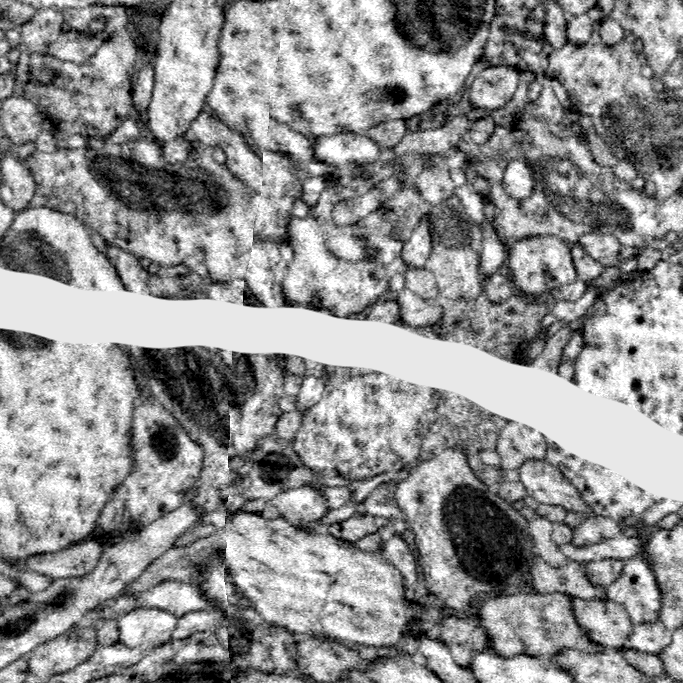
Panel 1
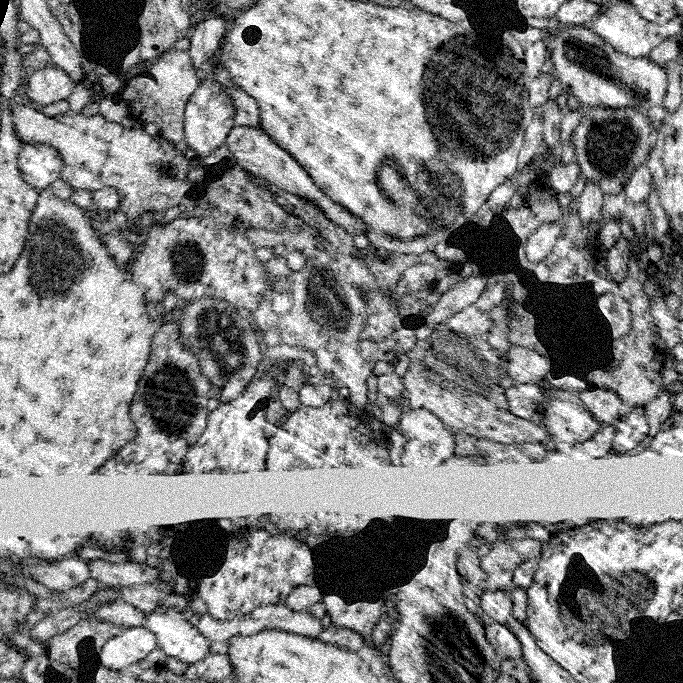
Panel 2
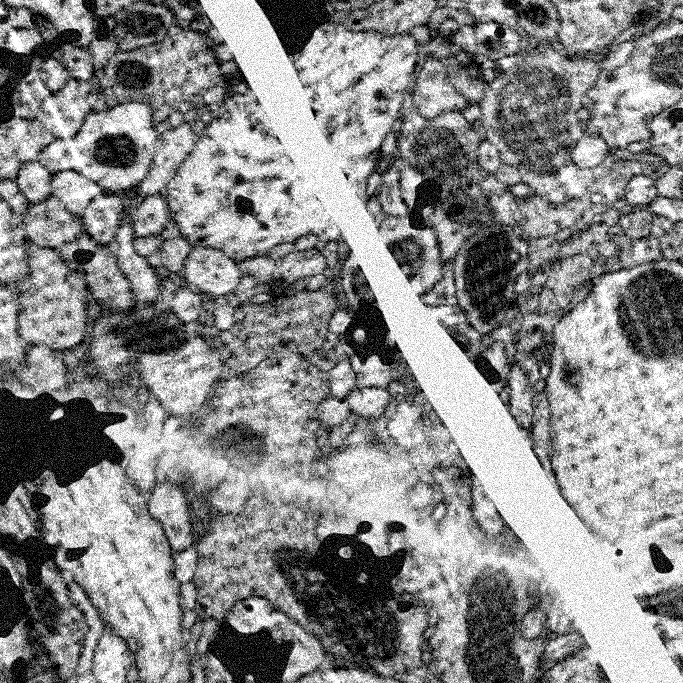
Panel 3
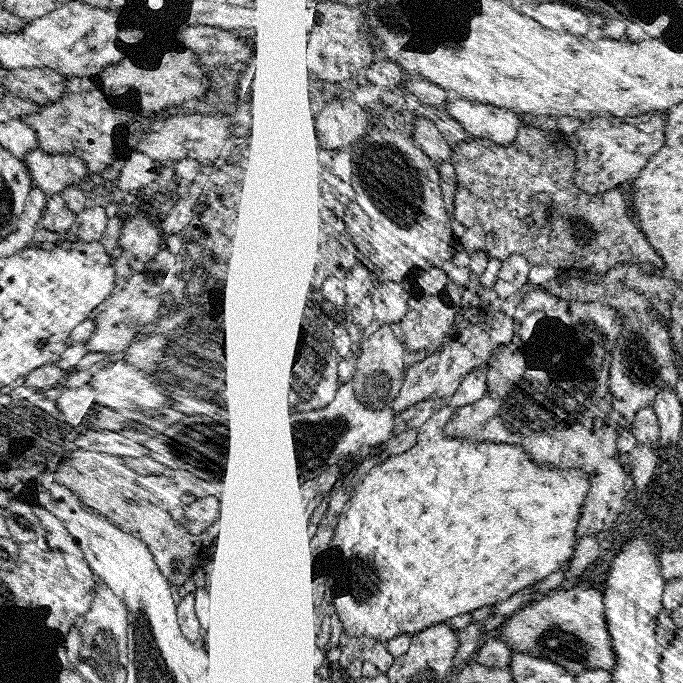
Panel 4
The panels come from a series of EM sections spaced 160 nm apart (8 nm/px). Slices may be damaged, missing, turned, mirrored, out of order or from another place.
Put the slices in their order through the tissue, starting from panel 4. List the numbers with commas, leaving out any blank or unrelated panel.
4, 3, 1, 2

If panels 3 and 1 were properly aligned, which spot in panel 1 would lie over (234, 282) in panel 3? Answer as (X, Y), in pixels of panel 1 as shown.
(525, 454)

